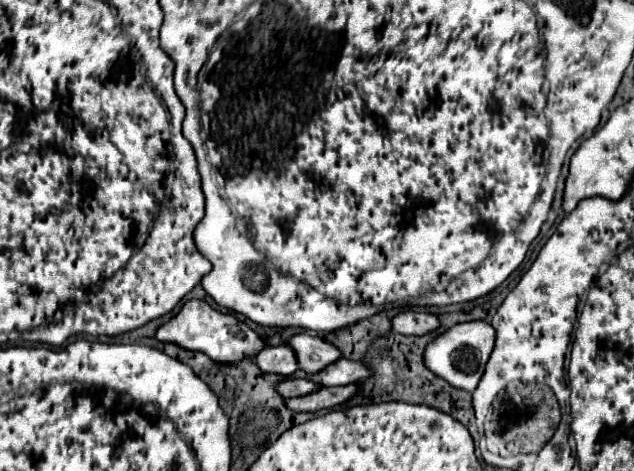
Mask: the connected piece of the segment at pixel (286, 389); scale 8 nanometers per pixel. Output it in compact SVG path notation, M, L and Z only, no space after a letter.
M286 377L284 381L280 381L276 385L276 391L284 397L284 399L290 399L290 397L300 397L304 393L312 393L320 389L320 385L312 385L312 381L308 379L294 379L294 377Z

